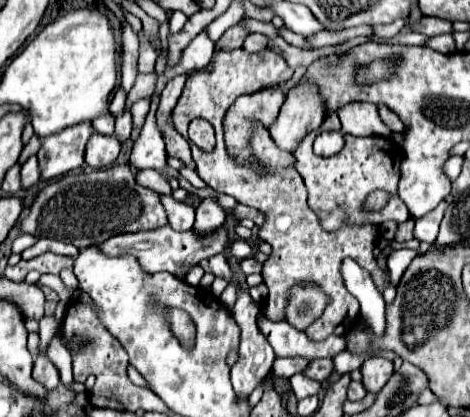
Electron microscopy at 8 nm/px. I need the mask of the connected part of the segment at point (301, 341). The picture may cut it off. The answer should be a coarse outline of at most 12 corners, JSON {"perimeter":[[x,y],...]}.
{"perimeter":[[258,318],[276,356],[334,358],[346,350],[344,336],[310,342],[290,322]]}

